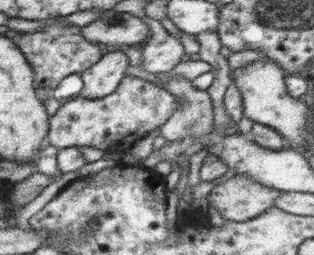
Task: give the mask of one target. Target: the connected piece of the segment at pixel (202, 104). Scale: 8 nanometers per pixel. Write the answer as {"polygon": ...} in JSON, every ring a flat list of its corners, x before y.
{"polygon":[[175,71,161,72,159,83,179,100,179,109,159,129,167,141,193,136,203,138,213,126,213,103,205,90,194,90,192,82]]}

